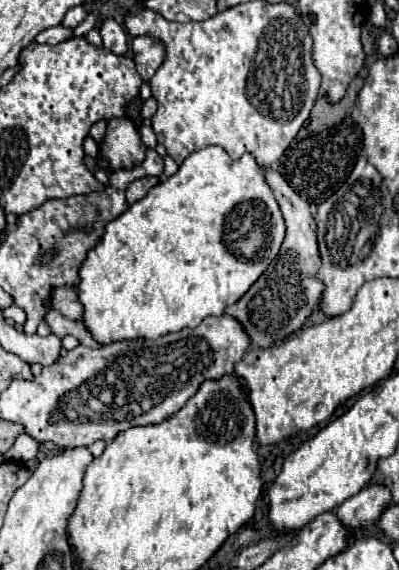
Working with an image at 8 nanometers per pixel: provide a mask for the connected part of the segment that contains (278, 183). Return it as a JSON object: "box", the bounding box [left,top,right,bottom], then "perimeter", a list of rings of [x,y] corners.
{"box":[225,168,323,348],"perimeter":[[[269,168],[265,172],[265,180],[275,194],[275,200],[283,212],[287,236],[279,250],[279,256],[269,264],[269,268],[261,274],[261,278],[245,292],[245,296],[229,306],[225,312],[237,318],[251,336],[251,342],[259,348],[269,348],[285,340],[291,332],[299,330],[311,310],[317,306],[317,300],[323,292],[323,284],[315,278],[317,268],[321,264],[317,252],[317,226],[309,212],[309,204],[297,196],[285,178]]]}

